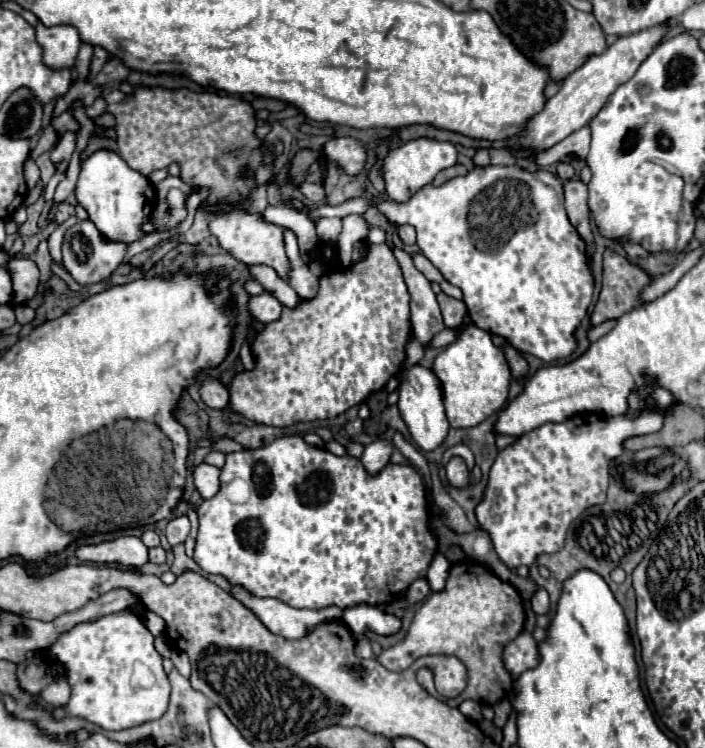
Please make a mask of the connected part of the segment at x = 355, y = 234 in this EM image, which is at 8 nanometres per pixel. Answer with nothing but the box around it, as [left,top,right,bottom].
[338,215,370,265]

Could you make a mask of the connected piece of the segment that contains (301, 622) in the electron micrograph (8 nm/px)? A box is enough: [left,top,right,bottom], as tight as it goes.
[232,585,342,639]

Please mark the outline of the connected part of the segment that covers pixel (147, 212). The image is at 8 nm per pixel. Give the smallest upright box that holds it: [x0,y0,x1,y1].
[76,151,156,243]

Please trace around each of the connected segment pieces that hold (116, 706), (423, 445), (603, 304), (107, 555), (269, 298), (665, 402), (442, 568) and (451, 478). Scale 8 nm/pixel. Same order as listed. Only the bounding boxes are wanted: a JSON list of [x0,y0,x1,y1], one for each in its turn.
[[50,611,170,731],[398,365,448,451],[590,249,652,327],[76,535,148,569],[250,293,282,323],[652,389,674,409],[426,553,450,591],[446,457,470,489]]

